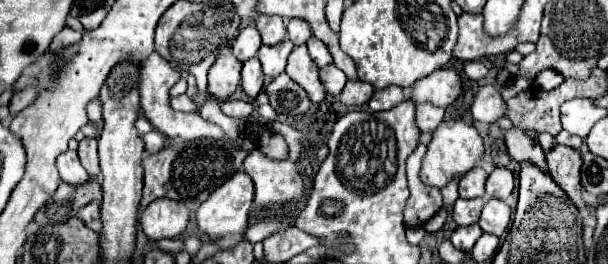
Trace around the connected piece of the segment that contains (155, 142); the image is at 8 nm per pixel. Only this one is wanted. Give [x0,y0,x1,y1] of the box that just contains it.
[141,130,165,154]

